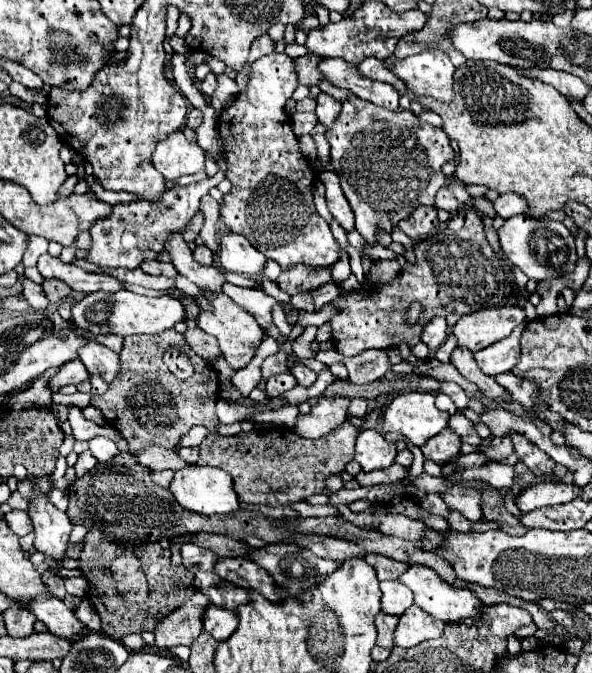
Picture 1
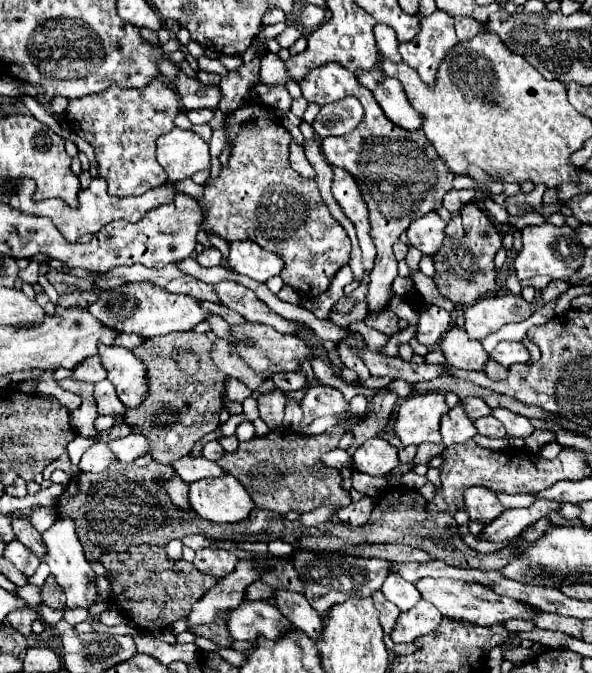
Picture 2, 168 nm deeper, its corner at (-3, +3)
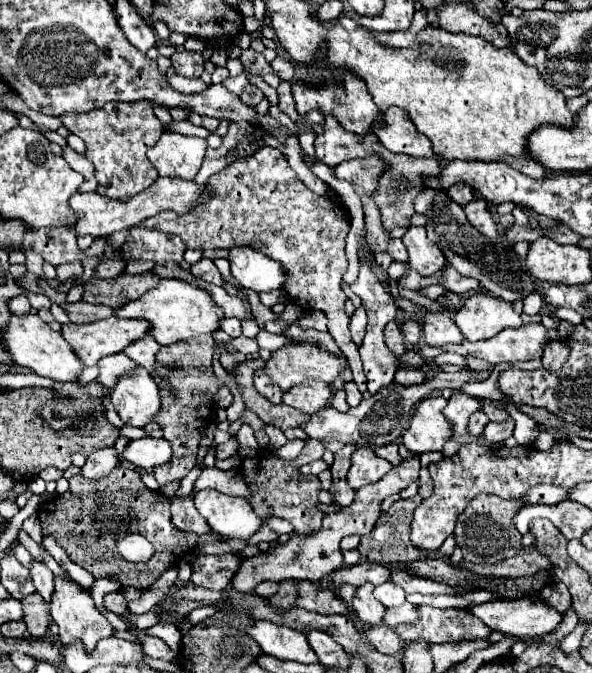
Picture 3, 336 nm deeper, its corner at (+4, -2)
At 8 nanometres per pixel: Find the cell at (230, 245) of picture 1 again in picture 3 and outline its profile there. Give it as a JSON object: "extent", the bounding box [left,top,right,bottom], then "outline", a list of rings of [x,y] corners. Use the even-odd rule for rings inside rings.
{"extent":[227,246,285,292],"outline":[[[237,246],[229,250],[227,260],[231,264],[233,278],[249,290],[265,292],[273,288],[283,288],[285,284],[283,266],[261,252]]]}

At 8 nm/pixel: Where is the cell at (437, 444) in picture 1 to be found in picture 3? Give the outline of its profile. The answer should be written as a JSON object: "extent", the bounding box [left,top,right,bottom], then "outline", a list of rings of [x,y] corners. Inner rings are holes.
{"extent":[443,392,481,444],"outline":[[[453,392],[453,396],[449,398],[443,416],[453,424],[453,432],[451,432],[451,440],[459,442],[459,444],[479,444],[481,438],[479,436],[471,436],[467,430],[467,422],[469,416],[473,412],[477,412],[481,408],[479,400],[463,394],[463,392]]]}

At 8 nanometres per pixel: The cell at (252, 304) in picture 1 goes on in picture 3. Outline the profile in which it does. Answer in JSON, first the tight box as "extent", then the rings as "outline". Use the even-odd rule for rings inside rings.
{"extent":[299,380,433,452],"outline":[[[433,380],[417,384],[417,386],[399,386],[391,384],[389,388],[383,388],[379,394],[365,398],[359,406],[349,408],[347,412],[339,412],[333,406],[325,406],[319,412],[311,414],[307,422],[303,422],[299,428],[309,436],[323,442],[323,446],[331,452],[337,452],[345,444],[365,446],[365,448],[379,448],[385,444],[395,442],[401,438],[401,430],[409,424],[409,418],[413,416],[413,406],[421,400],[433,394]],[[405,416],[405,418],[403,418]]]}

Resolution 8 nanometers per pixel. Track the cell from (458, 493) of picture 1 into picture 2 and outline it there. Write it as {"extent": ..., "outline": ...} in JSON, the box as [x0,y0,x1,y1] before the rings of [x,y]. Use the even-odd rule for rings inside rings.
{"extent":[464,487,504,525],"outline":[[[470,487],[464,491],[464,505],[470,521],[490,525],[502,511],[504,505],[498,501],[498,495],[488,487]]]}

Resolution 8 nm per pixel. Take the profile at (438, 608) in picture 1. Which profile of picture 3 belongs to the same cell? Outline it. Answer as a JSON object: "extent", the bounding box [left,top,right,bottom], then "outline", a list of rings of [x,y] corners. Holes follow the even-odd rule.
{"extent":[469,598,563,638],"outline":[[[531,598],[491,600],[471,606],[469,612],[491,630],[501,630],[503,634],[517,638],[547,634],[563,618],[555,608]]]}

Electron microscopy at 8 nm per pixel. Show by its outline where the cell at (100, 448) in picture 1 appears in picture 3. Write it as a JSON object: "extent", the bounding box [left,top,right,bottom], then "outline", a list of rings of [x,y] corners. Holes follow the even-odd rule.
{"extent":[123,438,171,468],"outline":[[[137,438],[131,440],[123,450],[123,460],[139,466],[153,468],[171,458],[171,446],[163,438]]]}

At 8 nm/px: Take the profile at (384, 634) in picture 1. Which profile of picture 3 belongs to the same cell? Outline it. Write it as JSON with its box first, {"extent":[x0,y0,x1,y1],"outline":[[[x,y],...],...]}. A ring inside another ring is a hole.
{"extent":[353,584,385,626],"outline":[[[363,584],[357,588],[357,592],[353,596],[353,610],[357,612],[359,620],[369,626],[377,626],[383,622],[385,606],[381,606],[381,602],[375,600],[373,584]]]}

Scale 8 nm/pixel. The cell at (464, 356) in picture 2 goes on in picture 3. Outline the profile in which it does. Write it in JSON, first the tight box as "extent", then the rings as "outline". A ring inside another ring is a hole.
{"extent":[423,312,463,348],"outline":[[[427,312],[423,326],[423,342],[429,346],[441,348],[441,344],[461,344],[463,340],[463,334],[453,318],[443,312]]]}

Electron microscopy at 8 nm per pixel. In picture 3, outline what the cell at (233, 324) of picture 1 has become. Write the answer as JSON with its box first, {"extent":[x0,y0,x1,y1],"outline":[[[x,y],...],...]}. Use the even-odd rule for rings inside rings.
{"extent":[263,344,345,392],"outline":[[[289,344],[271,354],[263,374],[279,384],[283,392],[287,392],[309,378],[321,378],[331,384],[345,364],[345,358],[339,358],[317,346]]]}

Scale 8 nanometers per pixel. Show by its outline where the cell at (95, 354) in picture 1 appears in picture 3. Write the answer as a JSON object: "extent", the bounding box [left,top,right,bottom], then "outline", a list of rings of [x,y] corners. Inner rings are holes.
{"extent":[111,368,161,428],"outline":[[[145,368],[121,374],[111,390],[111,400],[119,418],[137,428],[145,426],[161,408],[157,384]]]}

